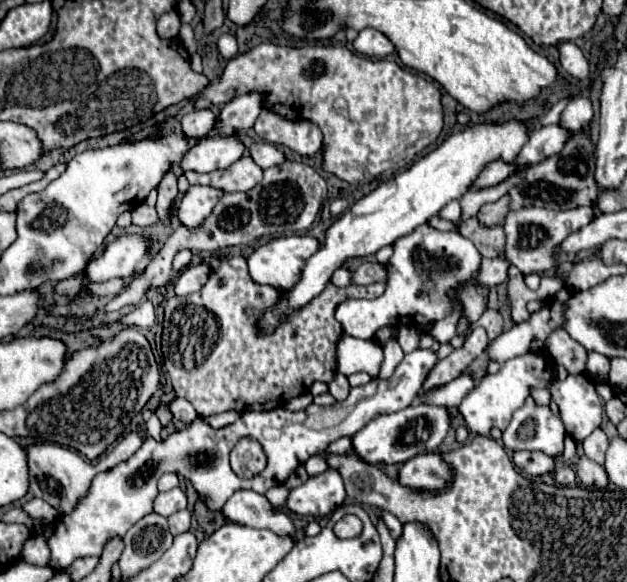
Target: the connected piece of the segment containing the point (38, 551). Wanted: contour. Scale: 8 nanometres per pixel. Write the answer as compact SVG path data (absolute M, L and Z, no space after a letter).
M51 527L39 535L39 537L31 537L25 545L23 545L23 561L27 563L35 563L35 565L47 565L47 537L51 535Z

